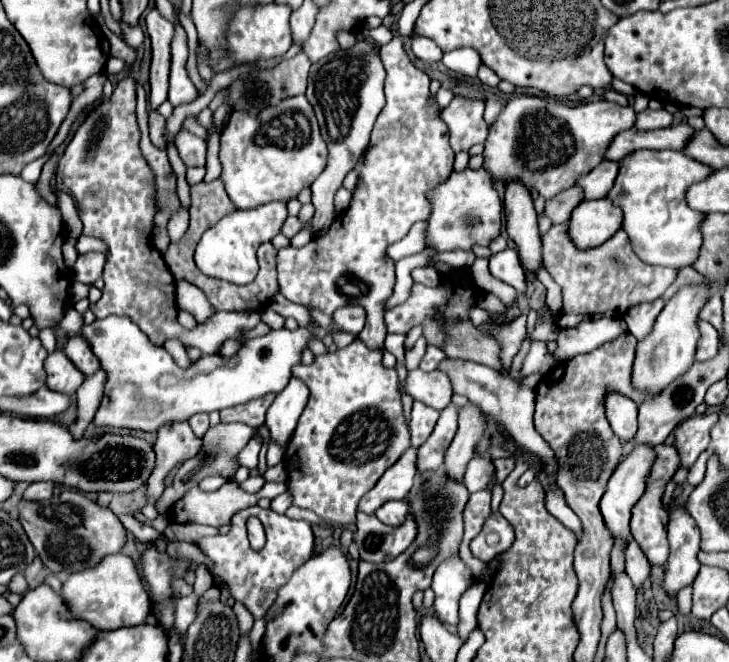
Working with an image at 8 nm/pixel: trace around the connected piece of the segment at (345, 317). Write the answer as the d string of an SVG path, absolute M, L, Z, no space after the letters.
M340 308L334 312L334 322L340 330L358 336L364 328L364 310L362 308Z

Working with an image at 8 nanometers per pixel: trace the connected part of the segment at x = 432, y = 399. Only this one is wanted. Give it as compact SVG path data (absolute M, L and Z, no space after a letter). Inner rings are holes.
M420 368L408 372L406 380L402 384L398 384L398 390L402 394L412 396L414 400L420 400L420 402L436 408L436 410L446 408L454 394L452 384L442 370L422 372Z

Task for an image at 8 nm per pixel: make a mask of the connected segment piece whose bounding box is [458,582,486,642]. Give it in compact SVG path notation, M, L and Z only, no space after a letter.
M476 582L468 592L464 592L464 596L460 598L460 624L458 624L458 636L462 638L462 642L468 640L468 634L478 626L476 624L476 612L480 606L480 600L486 592L486 584L484 582Z

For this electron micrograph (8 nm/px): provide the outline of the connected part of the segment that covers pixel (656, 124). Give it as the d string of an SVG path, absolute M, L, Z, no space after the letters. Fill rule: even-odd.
M644 110L636 116L636 128L638 130L656 130L656 128L668 128L672 124L672 114L666 110Z

